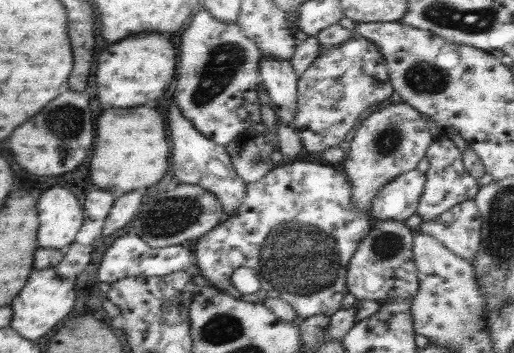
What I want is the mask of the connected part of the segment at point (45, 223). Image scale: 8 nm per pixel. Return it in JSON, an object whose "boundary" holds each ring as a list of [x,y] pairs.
{"boundary":[[[60,186],[48,188],[38,200],[38,244],[42,248],[70,246],[86,218],[78,198]]]}

